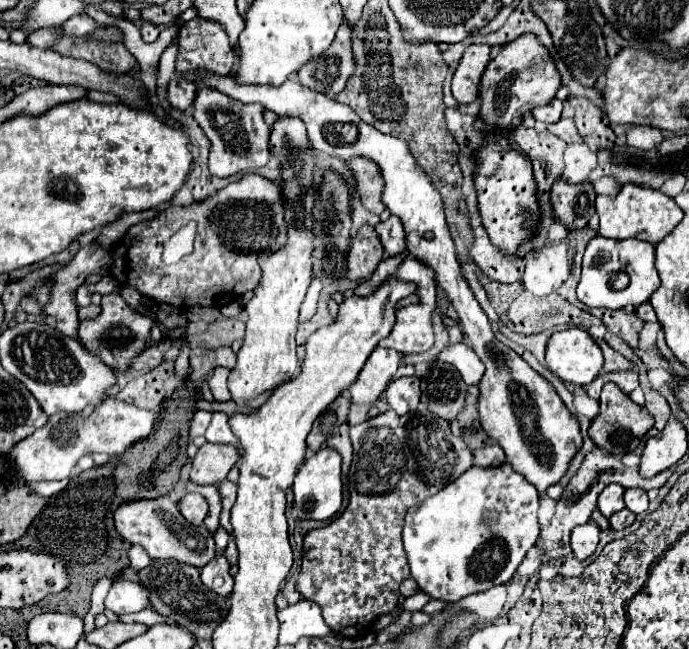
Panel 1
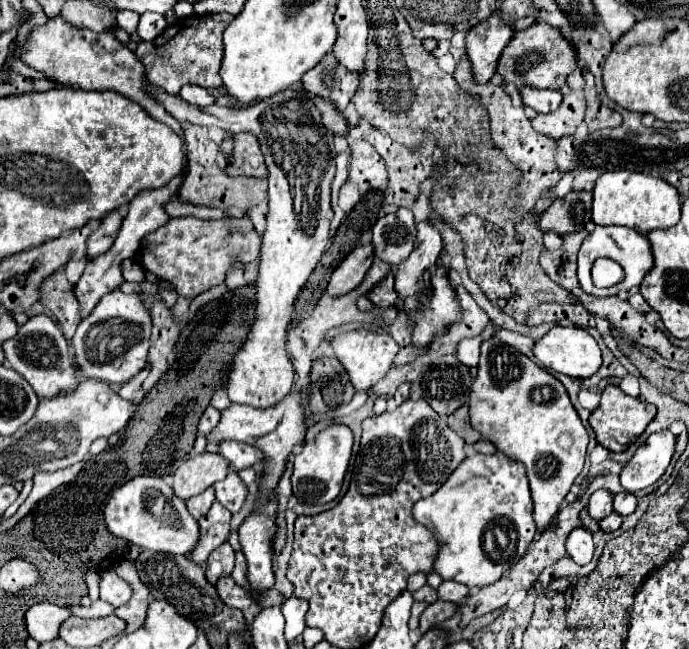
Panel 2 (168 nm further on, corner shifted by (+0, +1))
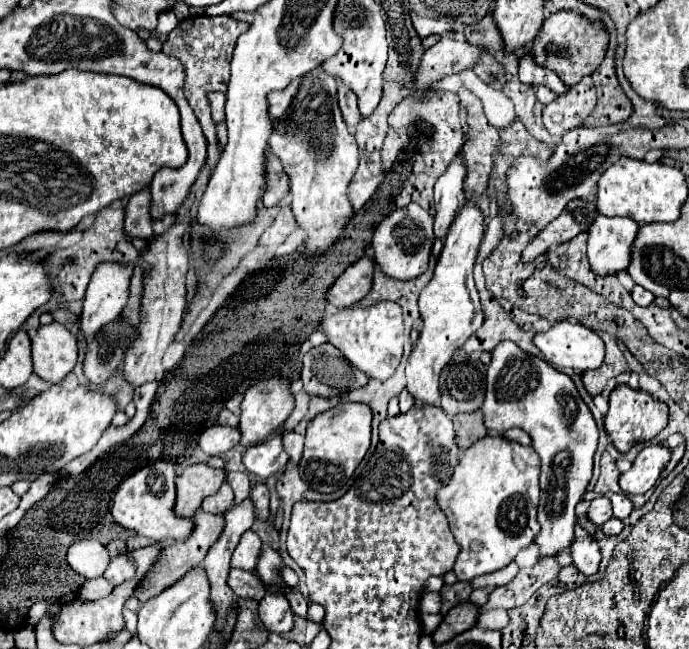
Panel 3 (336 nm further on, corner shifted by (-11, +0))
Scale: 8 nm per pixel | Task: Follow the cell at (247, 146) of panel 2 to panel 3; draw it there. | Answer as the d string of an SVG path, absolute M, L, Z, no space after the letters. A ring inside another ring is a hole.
M269 153L267 155L267 191L263 195L263 205L277 207L287 195L289 195L287 173L283 171L283 165L279 163L279 159L273 153Z

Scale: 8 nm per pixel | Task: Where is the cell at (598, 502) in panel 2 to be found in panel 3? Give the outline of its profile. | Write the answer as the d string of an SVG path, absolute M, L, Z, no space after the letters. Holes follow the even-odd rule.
M607 497L593 499L591 505L589 505L589 509L587 509L587 517L591 519L591 523L595 523L597 527L601 527L605 521L609 521L613 517L611 501Z

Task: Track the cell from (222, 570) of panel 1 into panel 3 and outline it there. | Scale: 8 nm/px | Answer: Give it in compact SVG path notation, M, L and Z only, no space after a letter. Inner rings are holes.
M247 531L247 535L241 537L237 549L233 551L231 567L245 569L245 571L255 571L259 555L261 555L261 545L263 545L263 541L259 539L259 535L253 533L253 531Z

